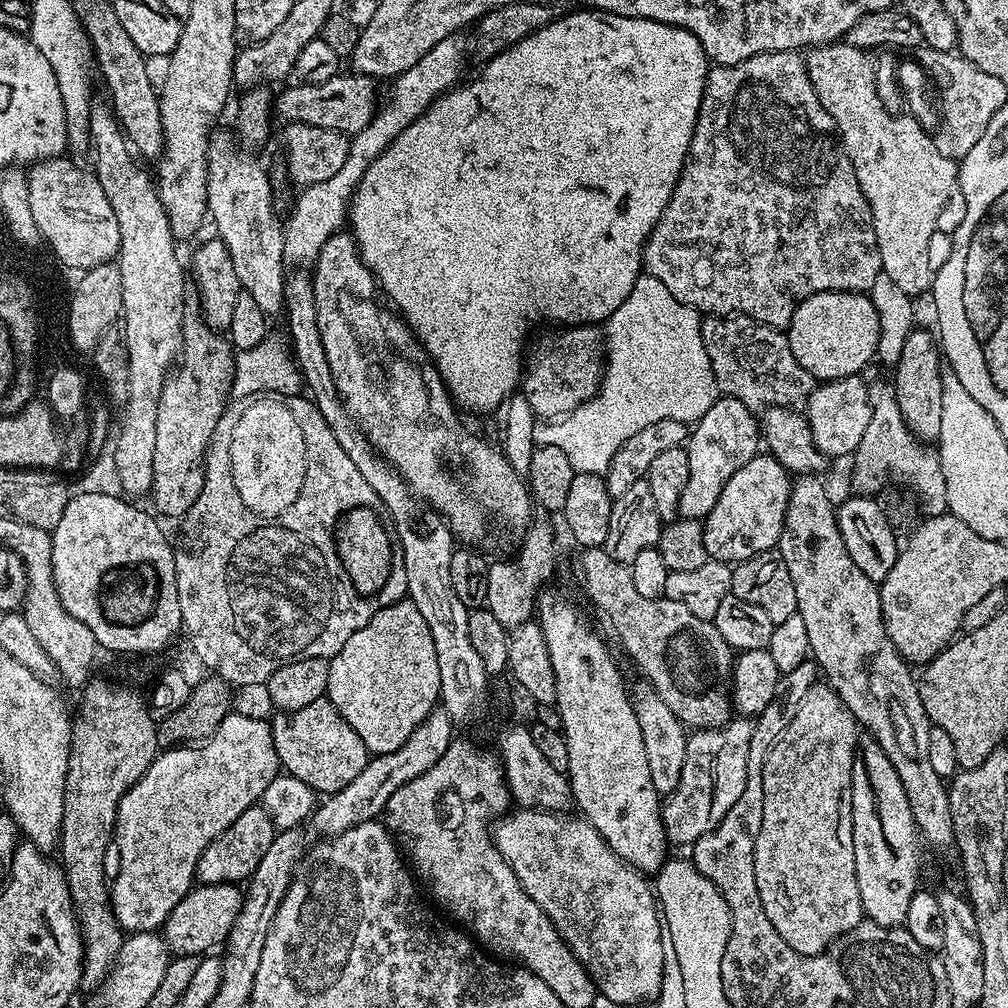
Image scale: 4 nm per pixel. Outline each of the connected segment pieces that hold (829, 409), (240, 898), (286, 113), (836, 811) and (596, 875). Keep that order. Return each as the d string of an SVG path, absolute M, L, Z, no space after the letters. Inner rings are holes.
M857 374L813 387L806 401L806 415L810 430L813 432L813 440L825 457L851 457L853 454L848 448L855 452L862 442L862 434L866 434L866 426L870 426L872 417L868 380L863 375Z
M200 884L182 898L166 918L162 939L169 953L176 956L195 956L211 953L228 939L231 927L244 905L244 892L234 884Z
M338 74L321 84L293 83L293 88L288 88L281 96L275 97L275 115L279 119L281 116L284 122L322 126L335 132L343 132L349 138L356 136L378 111L376 92L368 85L371 84L369 77L359 74L344 75Z
M817 682L805 692L788 729L779 733L762 765L762 826L755 836L754 862L766 916L780 937L798 954L818 956L865 919L862 894L858 894L852 829L852 771L858 759L858 725L831 684Z
M526 808L516 810L516 813L514 812L515 811L505 815L503 819L495 825L494 839L496 841L496 848L502 856L506 858L508 864L511 865L527 893L538 902L540 909L554 922L557 930L560 932L560 936L572 947L572 952L582 961L585 970L592 975L592 981L596 984L597 993L604 995L606 998L610 998L610 1002L622 1002L625 1006L640 1004L643 1000L655 1001L665 987L664 952L666 956L666 936L662 931L662 913L654 895L653 885L649 883L649 881L648 884L644 881L647 880L645 873L639 872L637 868L630 866L620 858L611 846L608 845L606 838L602 838L602 834L598 834L598 830L587 818L581 818L579 815L576 815L576 817L572 816L573 814L561 814L559 812L537 810L534 808Z

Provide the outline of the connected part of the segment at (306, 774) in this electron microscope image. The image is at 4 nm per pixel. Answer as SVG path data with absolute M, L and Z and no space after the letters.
M325 699L310 702L310 706L302 706L302 710L293 712L277 711L276 717L271 717L272 737L274 738L274 750L278 750L280 767L285 773L310 786L317 794L331 794L350 786L362 770L366 770L370 759L367 746L354 734L350 722L338 714L338 710L333 704Z

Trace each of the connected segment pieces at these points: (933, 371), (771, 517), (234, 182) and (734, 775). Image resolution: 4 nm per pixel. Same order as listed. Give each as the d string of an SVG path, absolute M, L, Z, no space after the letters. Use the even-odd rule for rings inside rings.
M916 326L912 329L902 356L894 368L894 383L898 406L902 410L902 418L913 436L921 442L936 442L942 430L942 378L945 369L942 367L942 349L937 337L926 329Z
M758 454L746 462L746 466L734 473L726 486L722 486L722 494L718 502L714 502L714 510L710 510L710 514L702 521L704 545L709 557L739 562L773 551L780 543L792 486L790 472L775 457Z
M213 131L208 142L208 211L210 220L216 223L215 235L230 250L230 262L234 262L234 274L238 274L240 286L258 302L264 313L280 312L286 297L286 261L284 235L276 228L276 216L272 213L272 186L264 168L252 156L236 149L237 141L231 135Z
M733 718L723 728L701 728L689 735L680 785L667 793L662 804L664 832L673 845L691 846L707 832L713 832L722 818L730 814L734 802L742 798L748 777L750 742L755 729L751 719Z

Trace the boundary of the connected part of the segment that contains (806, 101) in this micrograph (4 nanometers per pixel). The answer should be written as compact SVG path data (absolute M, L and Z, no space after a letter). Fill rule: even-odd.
M796 50L763 52L737 64L722 64L708 69L704 97L700 103L700 113L688 151L688 160L674 186L674 194L662 218L656 220L656 225L648 233L642 257L643 271L658 278L658 282L662 282L662 286L666 286L666 290L670 290L674 298L690 305L697 313L714 316L751 316L759 324L768 324L772 328L784 330L791 322L794 310L807 296L819 292L868 294L874 286L874 280L882 271L878 238L874 234L872 211L866 202L866 194L862 194L862 186L858 186L854 166L838 139L834 118L826 114L826 106L822 106L822 102L818 102L818 94L814 94L805 57L800 55Z

